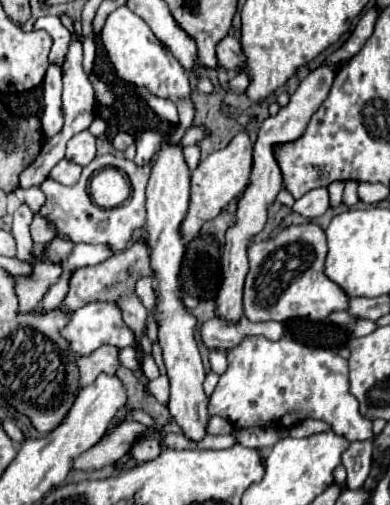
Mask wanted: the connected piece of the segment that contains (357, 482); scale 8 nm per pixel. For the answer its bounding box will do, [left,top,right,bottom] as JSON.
[342,439,372,489]

